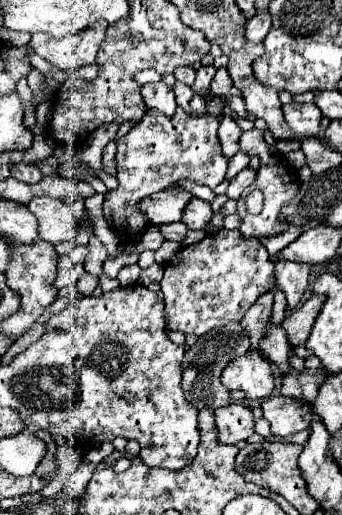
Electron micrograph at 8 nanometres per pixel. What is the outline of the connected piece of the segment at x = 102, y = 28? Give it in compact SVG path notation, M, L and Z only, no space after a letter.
M96 22L94 26L78 34L64 36L60 40L50 38L48 34L32 34L30 46L38 56L42 56L58 70L72 72L96 60L96 52L104 42L104 38L106 38L106 22Z

